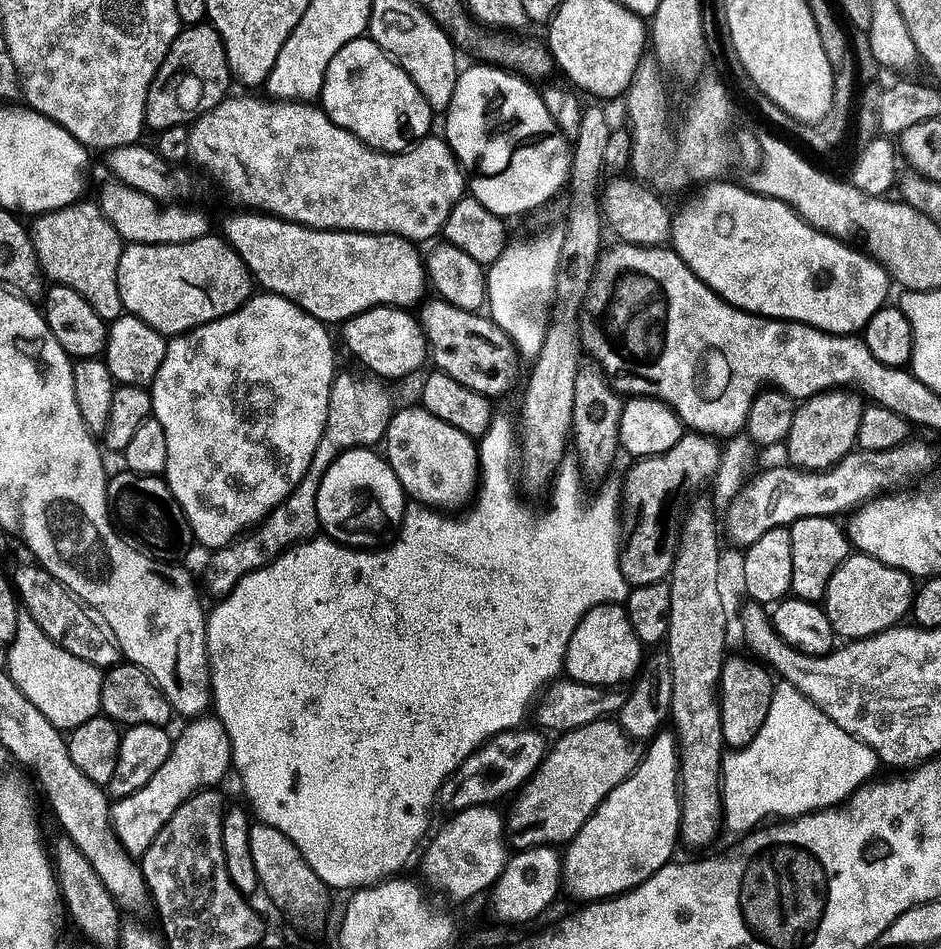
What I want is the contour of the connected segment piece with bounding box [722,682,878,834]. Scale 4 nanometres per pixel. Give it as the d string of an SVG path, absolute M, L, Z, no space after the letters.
M781 683L772 699L766 726L762 726L758 738L742 749L729 751L723 757L722 795L727 831L748 834L773 818L795 818L808 816L811 812L823 812L826 808L839 808L875 777L872 776L878 767L875 759L856 760L865 748L862 741L835 725L818 705L812 704L794 686Z

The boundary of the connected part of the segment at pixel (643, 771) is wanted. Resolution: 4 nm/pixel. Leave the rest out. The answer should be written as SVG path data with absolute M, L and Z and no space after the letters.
M657 735L647 745L649 748L643 753L638 770L634 770L634 774L626 778L626 782L622 782L622 786L618 786L618 790L614 790L606 802L602 802L590 822L586 822L575 840L567 845L563 853L564 888L572 891L580 902L611 900L623 896L625 892L632 892L642 886L667 864L673 863L675 856L672 855L676 852L676 844L681 843L682 752L671 735L664 735Z

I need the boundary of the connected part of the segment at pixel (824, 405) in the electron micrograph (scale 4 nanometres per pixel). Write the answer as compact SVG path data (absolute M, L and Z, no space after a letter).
M852 390L821 392L803 401L794 414L794 426L790 426L786 441L787 463L802 472L827 472L842 462L851 452L857 451L858 426L865 407L865 401Z

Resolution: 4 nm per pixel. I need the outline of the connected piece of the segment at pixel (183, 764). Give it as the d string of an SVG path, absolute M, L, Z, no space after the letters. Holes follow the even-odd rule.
M196 718L179 737L175 737L170 758L166 758L166 766L138 790L138 794L128 796L122 803L112 804L112 829L122 846L133 858L143 858L148 853L154 838L178 814L185 802L198 795L215 789L233 771L232 743L226 734L224 724L218 718ZM124 816L128 821L124 824Z

